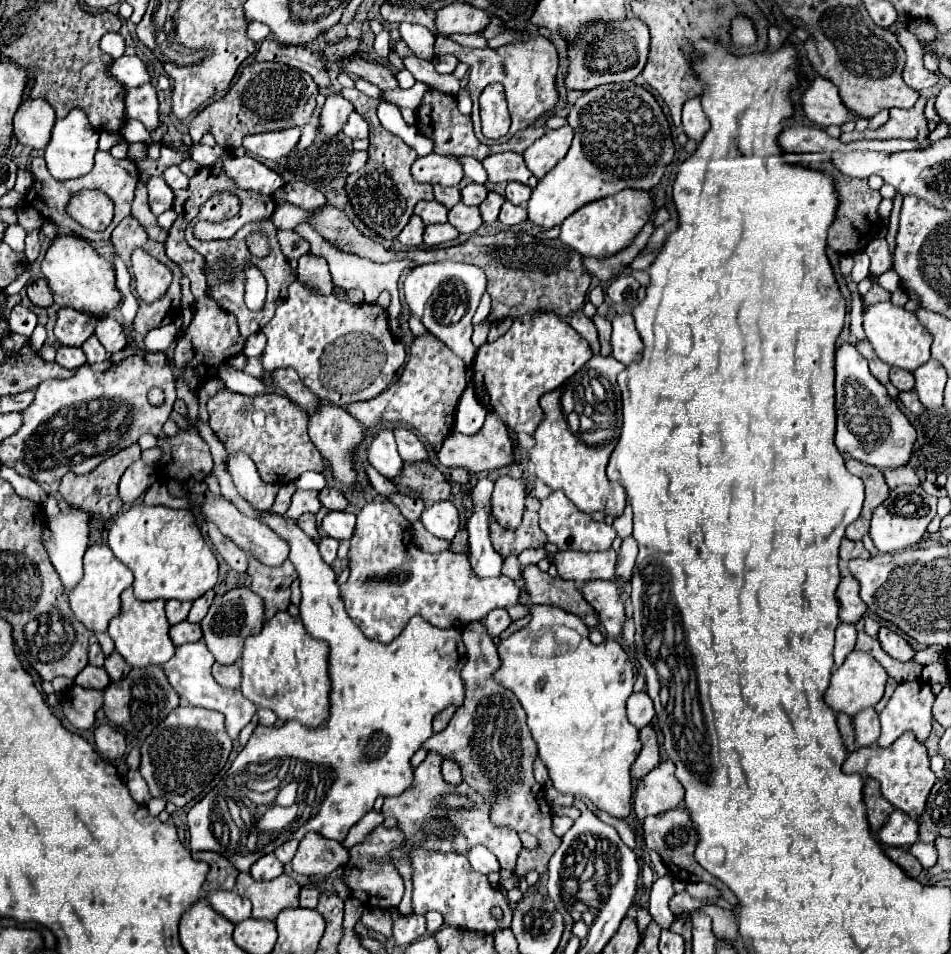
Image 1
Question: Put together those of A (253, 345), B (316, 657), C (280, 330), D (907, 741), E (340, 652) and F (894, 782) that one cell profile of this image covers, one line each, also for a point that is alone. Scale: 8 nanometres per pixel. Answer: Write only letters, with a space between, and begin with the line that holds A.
A
B
C
D F
E

